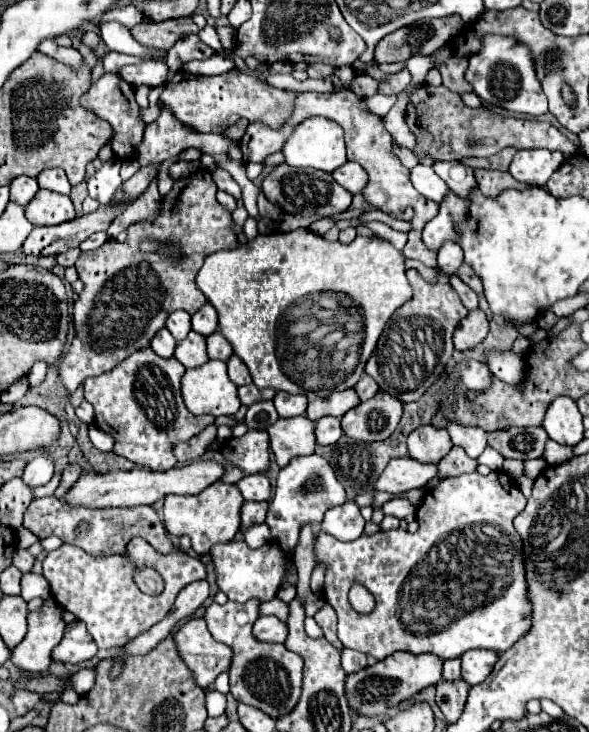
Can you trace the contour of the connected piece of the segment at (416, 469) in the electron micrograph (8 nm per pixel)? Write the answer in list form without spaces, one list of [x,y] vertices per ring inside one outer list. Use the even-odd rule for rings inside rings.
[[[413,457],[391,459],[381,477],[375,481],[377,491],[387,491],[391,495],[401,495],[409,489],[425,487],[429,479],[437,473],[437,465],[425,465]]]

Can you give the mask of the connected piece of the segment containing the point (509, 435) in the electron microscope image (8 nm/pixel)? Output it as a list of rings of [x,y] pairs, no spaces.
[[[509,427],[489,433],[489,447],[511,459],[537,459],[545,451],[549,435],[543,427]]]

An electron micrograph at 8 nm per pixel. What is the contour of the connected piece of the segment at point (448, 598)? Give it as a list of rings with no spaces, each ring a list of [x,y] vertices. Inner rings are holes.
[[[475,471],[461,477],[449,477],[427,491],[419,505],[417,533],[407,533],[403,529],[379,531],[375,535],[361,535],[349,543],[319,533],[315,555],[317,561],[327,563],[329,567],[323,593],[339,617],[339,641],[345,647],[373,655],[375,659],[385,659],[395,651],[433,653],[443,661],[461,657],[469,649],[491,649],[495,653],[507,651],[529,631],[531,623],[521,537],[513,527],[513,517],[521,513],[525,505],[525,495],[505,471],[491,471],[489,475],[479,475]],[[353,581],[363,583],[375,597],[377,605],[369,615],[357,613],[347,601]]]

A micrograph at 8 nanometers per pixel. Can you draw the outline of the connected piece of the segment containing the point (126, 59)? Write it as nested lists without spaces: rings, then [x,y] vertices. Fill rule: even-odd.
[[[107,53],[103,57],[103,69],[107,73],[119,73],[121,67],[135,65],[135,63],[141,63],[141,59],[139,57],[129,57],[129,55],[123,55],[123,53]]]

